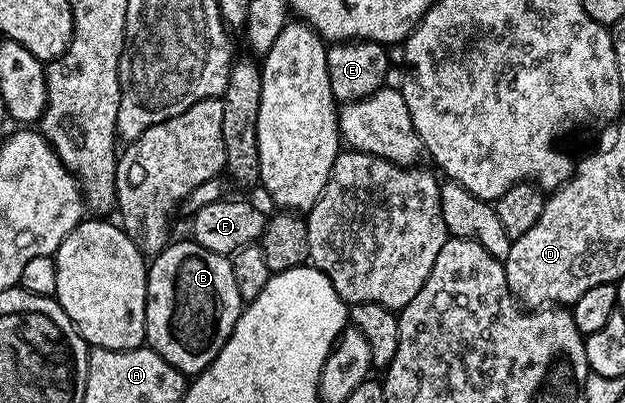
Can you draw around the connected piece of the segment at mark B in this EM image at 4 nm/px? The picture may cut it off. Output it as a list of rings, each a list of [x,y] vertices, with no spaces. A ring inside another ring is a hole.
[[[192,239],[172,240],[167,248],[161,250],[160,253],[154,254],[147,271],[147,310],[145,311],[147,335],[145,341],[156,353],[161,354],[170,365],[177,367],[180,373],[184,375],[197,375],[202,369],[209,367],[209,363],[213,363],[213,359],[217,359],[221,347],[225,347],[229,335],[233,335],[233,327],[237,323],[237,319],[243,314],[244,308],[245,302],[241,299],[241,295],[237,291],[237,279],[233,279],[233,267],[231,266],[230,256],[214,254],[213,251],[206,250],[205,247],[199,246],[198,243]]]

